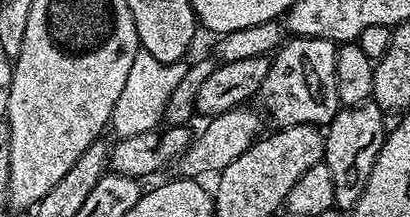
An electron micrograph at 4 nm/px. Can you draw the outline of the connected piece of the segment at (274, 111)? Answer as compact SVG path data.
M290 38L281 44L272 56L267 73L267 81L263 81L259 92L259 100L265 106L264 114L277 122L278 128L294 127L295 125L327 125L337 116L337 86L335 85L335 57L338 44L326 39Z

